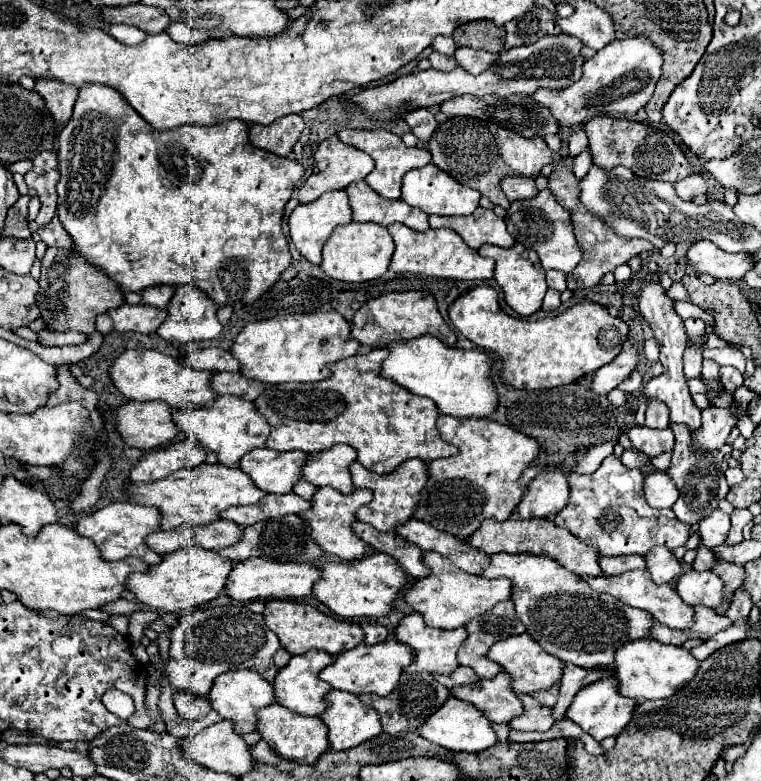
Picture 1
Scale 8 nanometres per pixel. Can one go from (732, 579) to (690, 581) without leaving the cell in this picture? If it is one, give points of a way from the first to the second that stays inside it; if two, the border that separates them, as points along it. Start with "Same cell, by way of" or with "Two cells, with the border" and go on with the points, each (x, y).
Two cells, with the border (713, 571), (723, 580), (724, 597), (726, 597), (725, 603), (722, 607), (718, 607), (717, 610)

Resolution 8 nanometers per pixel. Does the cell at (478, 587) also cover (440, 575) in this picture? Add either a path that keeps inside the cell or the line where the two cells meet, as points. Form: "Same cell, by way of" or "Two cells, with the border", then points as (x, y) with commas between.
Same cell, by way of (459, 592)

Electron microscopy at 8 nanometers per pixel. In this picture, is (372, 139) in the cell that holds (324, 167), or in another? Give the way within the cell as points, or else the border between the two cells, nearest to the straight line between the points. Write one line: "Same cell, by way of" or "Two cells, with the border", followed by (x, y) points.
Two cells, with the border (337, 135), (341, 142), (354, 146), (373, 157), (375, 169), (365, 180)

